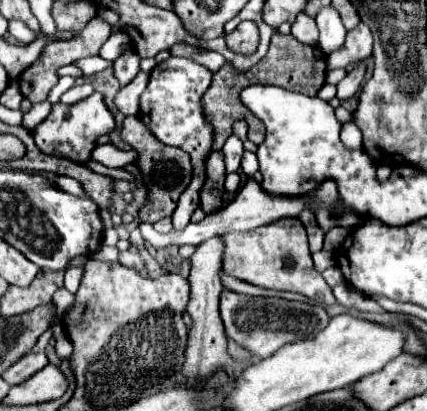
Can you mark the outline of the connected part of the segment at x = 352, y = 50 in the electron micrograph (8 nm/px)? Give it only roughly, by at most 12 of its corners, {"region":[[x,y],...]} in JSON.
{"region":[[359,24],[345,46],[327,56],[327,70],[345,68],[371,56],[373,36]]}

